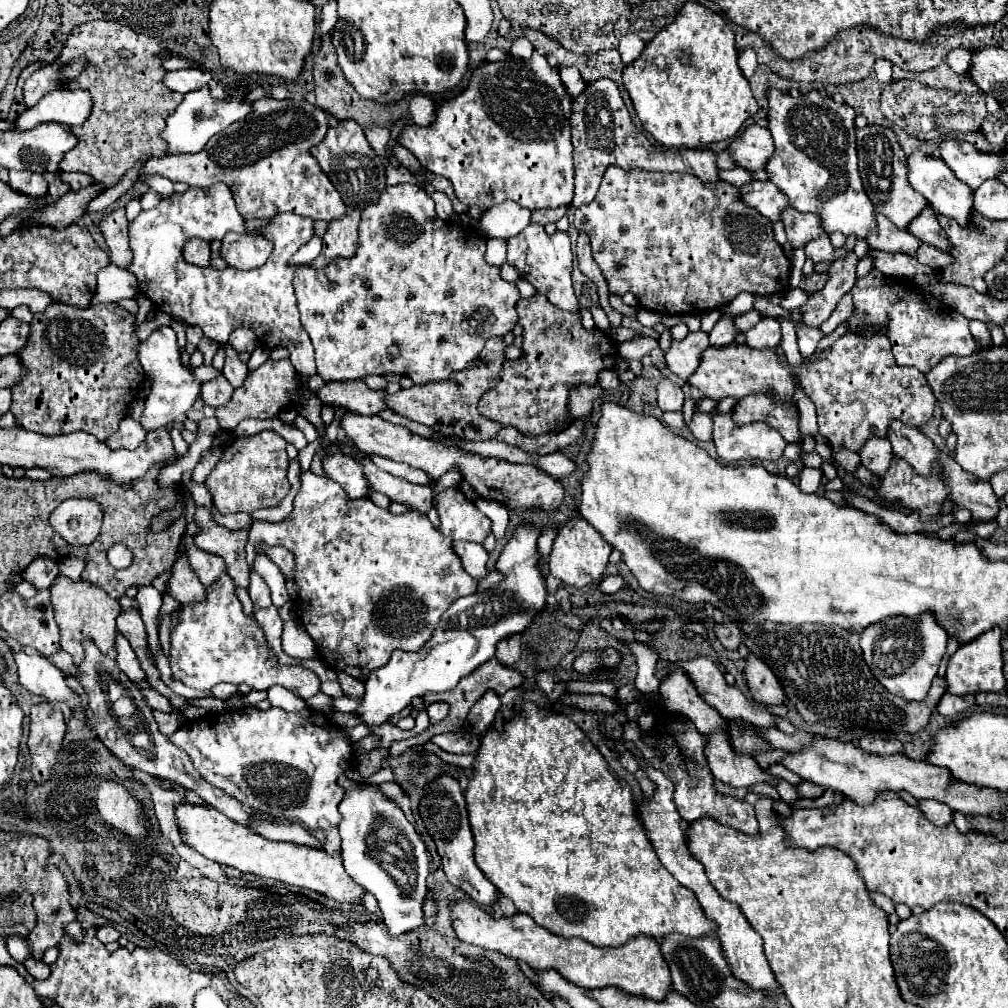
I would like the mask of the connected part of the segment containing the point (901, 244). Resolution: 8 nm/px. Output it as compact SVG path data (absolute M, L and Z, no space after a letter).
M877 214L877 224L879 224L879 230L867 236L867 244L875 250L885 250L885 252L891 252L891 254L901 252L901 254L915 256L919 246L923 244L911 232L895 228L893 222L889 222L883 214Z

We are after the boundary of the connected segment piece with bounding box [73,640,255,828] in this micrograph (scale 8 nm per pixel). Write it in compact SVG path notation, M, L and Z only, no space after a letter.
M89 640L83 642L83 648L85 648L85 660L83 660L83 664L79 664L75 668L73 676L81 682L81 686L85 688L85 692L89 696L89 708L91 708L93 716L87 720L87 726L99 736L99 740L109 748L109 752L127 766L133 766L151 776L175 782L187 790L195 790L205 800L205 804L219 810L229 820L251 828L255 816L251 812L247 812L245 806L241 806L241 802L227 796L219 788L207 784L193 768L189 756L181 748L173 746L167 740L167 736L163 736L157 730L157 722L151 716L151 708L145 704L139 688L117 668L115 660L111 656L103 656L97 650L97 646Z

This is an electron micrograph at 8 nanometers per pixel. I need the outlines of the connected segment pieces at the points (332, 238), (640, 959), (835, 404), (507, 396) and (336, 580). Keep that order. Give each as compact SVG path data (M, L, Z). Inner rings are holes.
M353 210L351 214L329 222L329 228L323 236L323 250L309 266L315 270L323 270L335 258L351 258L351 254L357 250L359 220L359 210Z
M455 902L451 904L451 920L457 936L463 942L503 952L519 962L529 964L531 968L545 970L555 968L565 980L583 986L583 988L605 988L605 986L617 986L629 994L635 996L647 996L651 1000L663 1000L667 992L671 992L673 982L669 974L669 966L661 954L661 946L651 936L637 936L631 942L619 946L619 948L593 948L589 942L581 938L561 938L543 926L537 926L533 918L527 914L515 914L515 916L501 916L499 920L491 914L485 914L479 906L471 902ZM535 960L543 960L545 966L535 966Z
M865 332L843 334L831 348L815 358L803 358L795 370L777 348L755 350L735 342L721 348L711 346L703 352L701 364L689 378L689 384L697 386L705 398L715 402L723 398L743 400L751 394L769 394L791 406L797 406L793 398L795 390L803 388L817 406L819 434L827 438L833 450L849 448L857 454L869 438L885 438L889 422L893 420L921 428L933 416L935 406L935 396L927 378L919 370L897 366L885 334L865 336Z
M535 294L531 298L521 298L517 302L517 314L519 324L523 326L523 354L517 360L505 360L501 370L501 380L495 388L487 390L479 400L479 412L489 418L491 422L497 422L501 426L513 426L525 436L539 436L549 432L561 432L569 424L569 394L579 384L595 386L599 382L599 372L613 370L619 358L617 344L601 330L591 328L585 330L581 324L581 314L569 314L557 306L553 306L543 294Z
M311 470L307 472L301 472L299 474L301 478L301 488L295 496L295 510L289 514L287 520L279 522L279 524L271 524L271 522L256 520L253 522L251 529L248 533L248 541L245 547L246 560L252 566L256 553L256 547L259 543L263 542L269 544L269 546L285 546L289 548L293 554L295 554L295 582L299 584L299 604L295 608L297 616L303 618L303 624L309 632L309 636L315 640L317 644L317 652L319 656L329 664L333 666L335 670L341 670L353 678L359 678L359 680L365 680L369 676L371 670L383 666L385 662L389 662L391 658L391 652L395 648L403 648L403 650L419 650L433 634L441 614L451 606L453 600L461 598L461 596L469 596L469 594L475 594L477 590L477 580L473 580L461 566L461 560L457 558L457 554L453 554L453 540L451 538L445 538L439 528L435 528L429 518L425 514L417 514L417 510L409 510L401 516L389 512L387 508L379 508L375 506L369 498L361 498L361 500L349 500L347 494L341 490L341 486L337 482L333 482L331 478L321 478L321 476L315 476Z

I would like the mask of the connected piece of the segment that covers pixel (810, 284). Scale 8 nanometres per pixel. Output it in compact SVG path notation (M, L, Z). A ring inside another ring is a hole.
M813 274L813 276L809 276L809 278L805 278L801 282L801 288L807 290L807 292L817 292L817 290L823 288L825 282L827 282L827 276L825 274Z

